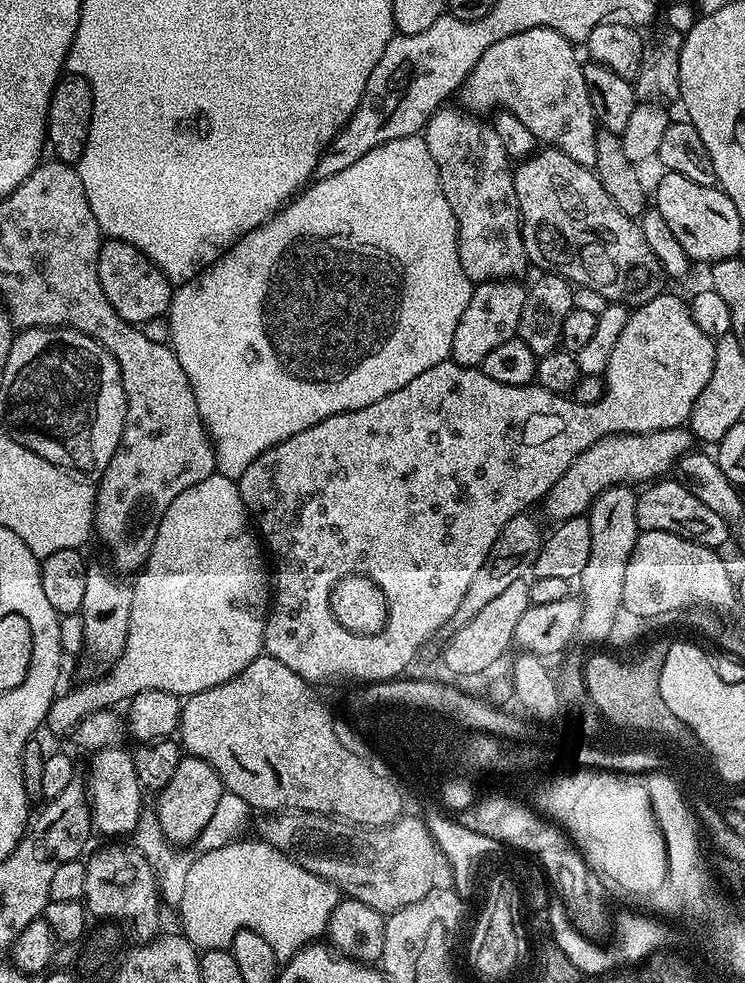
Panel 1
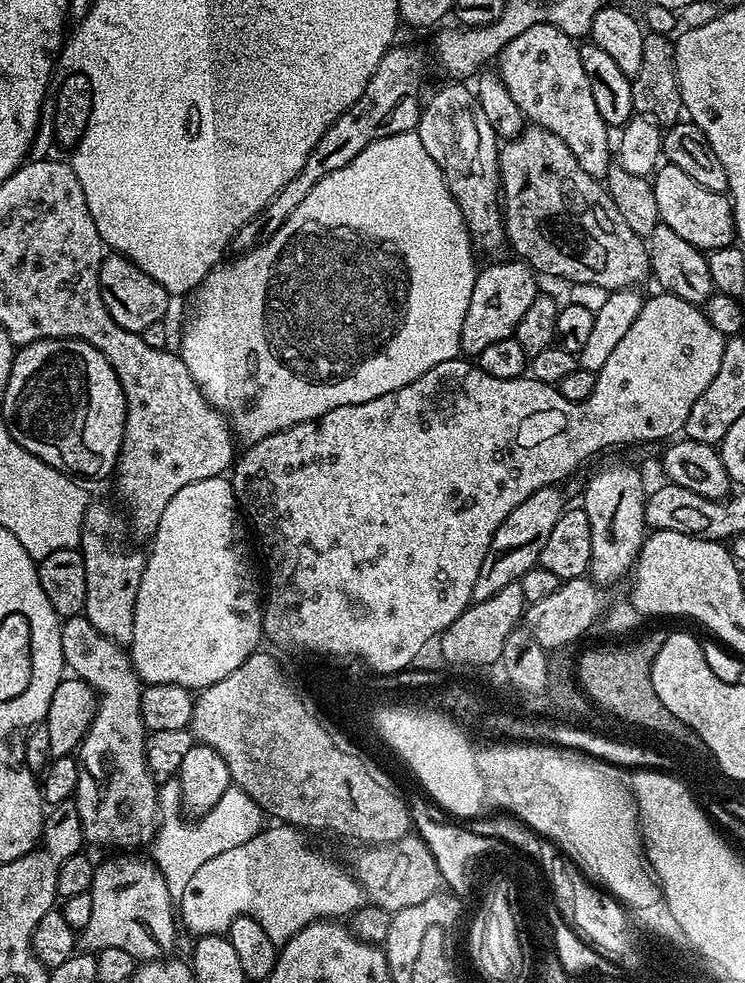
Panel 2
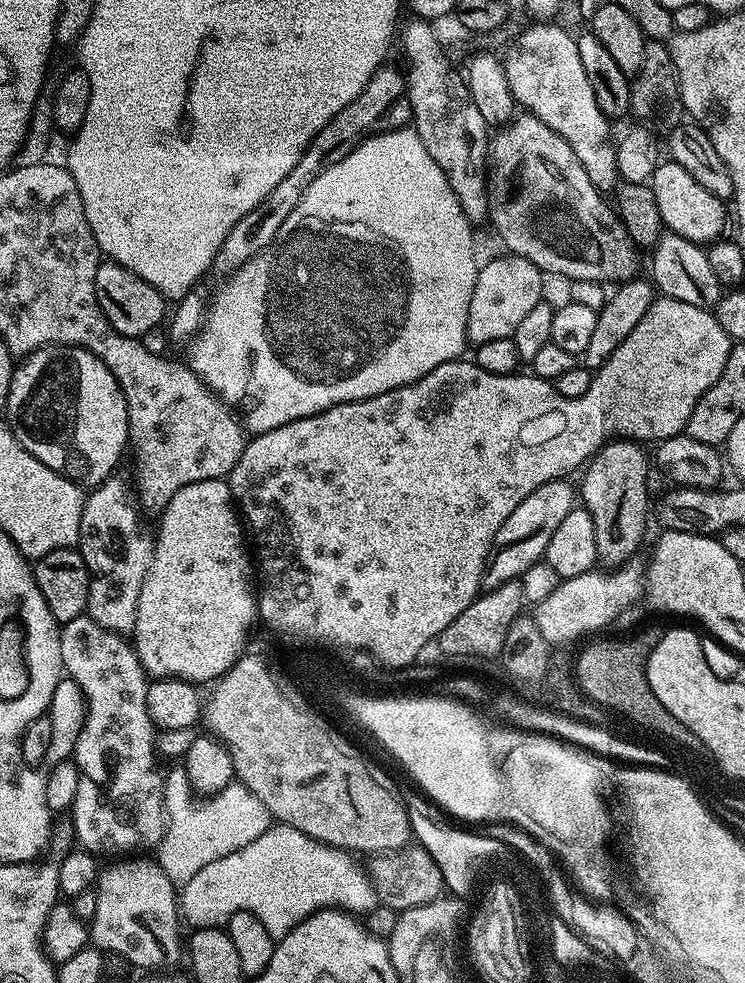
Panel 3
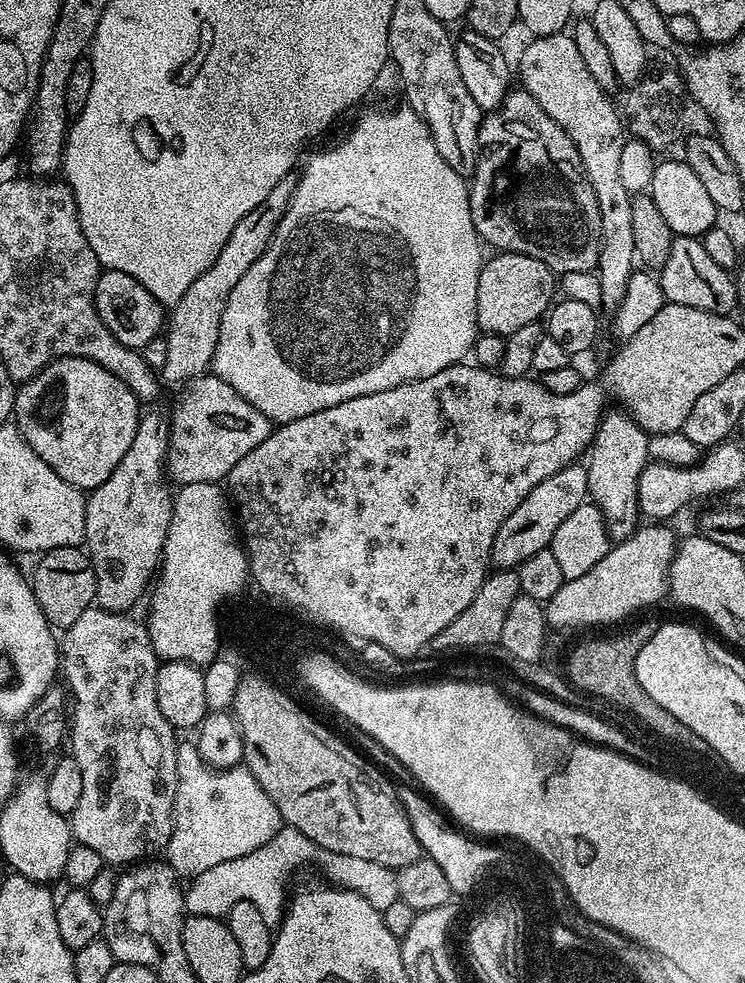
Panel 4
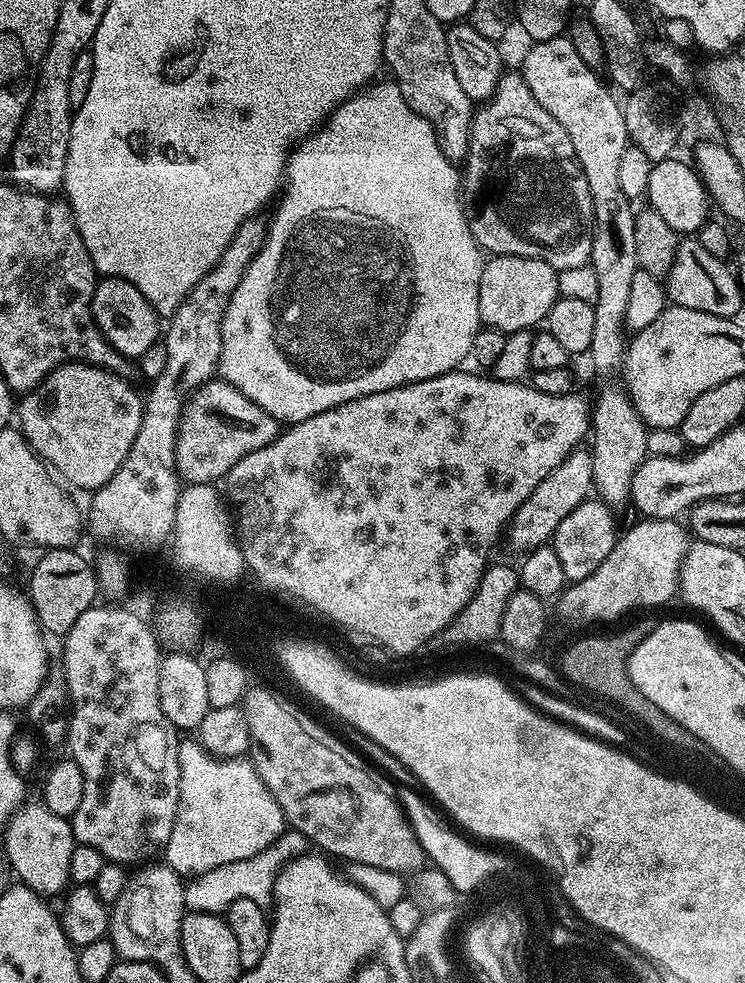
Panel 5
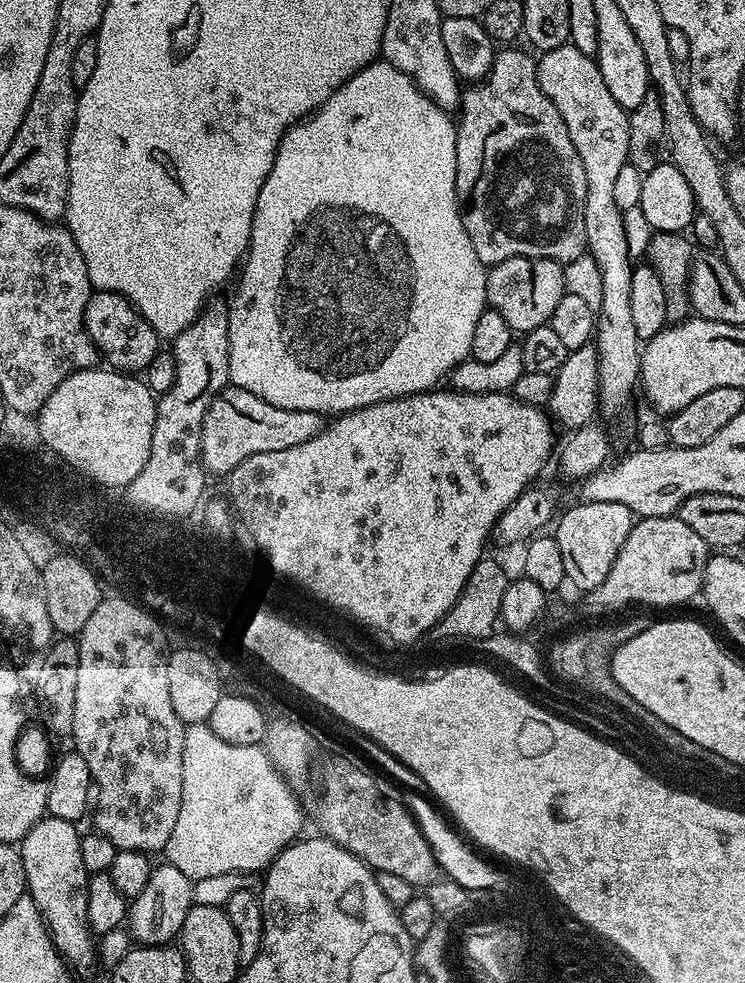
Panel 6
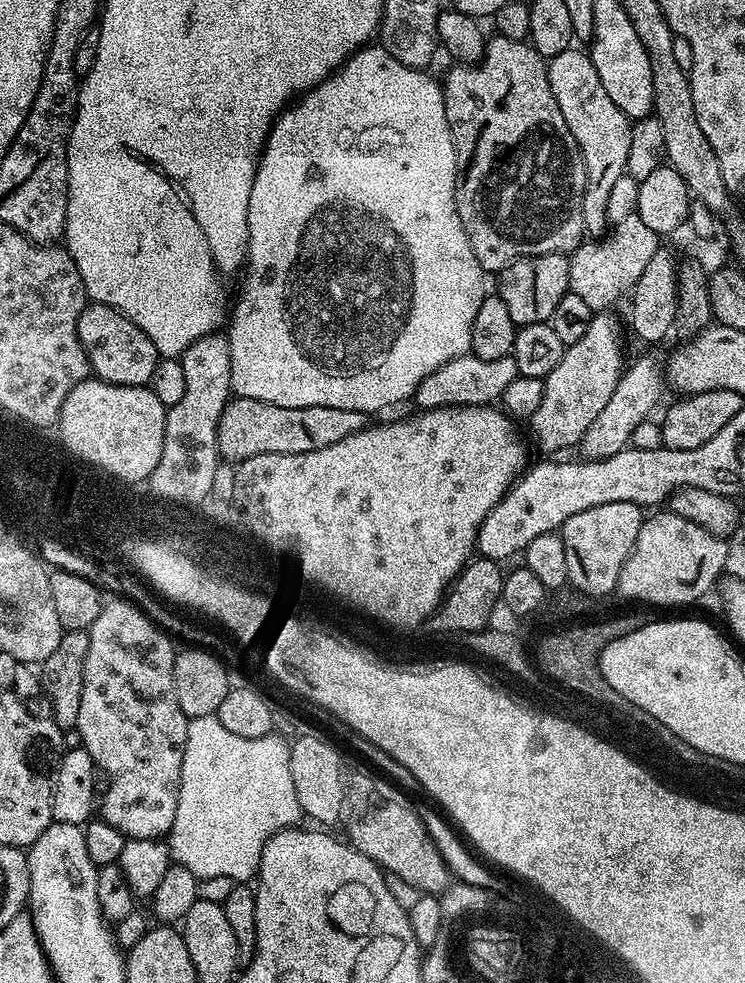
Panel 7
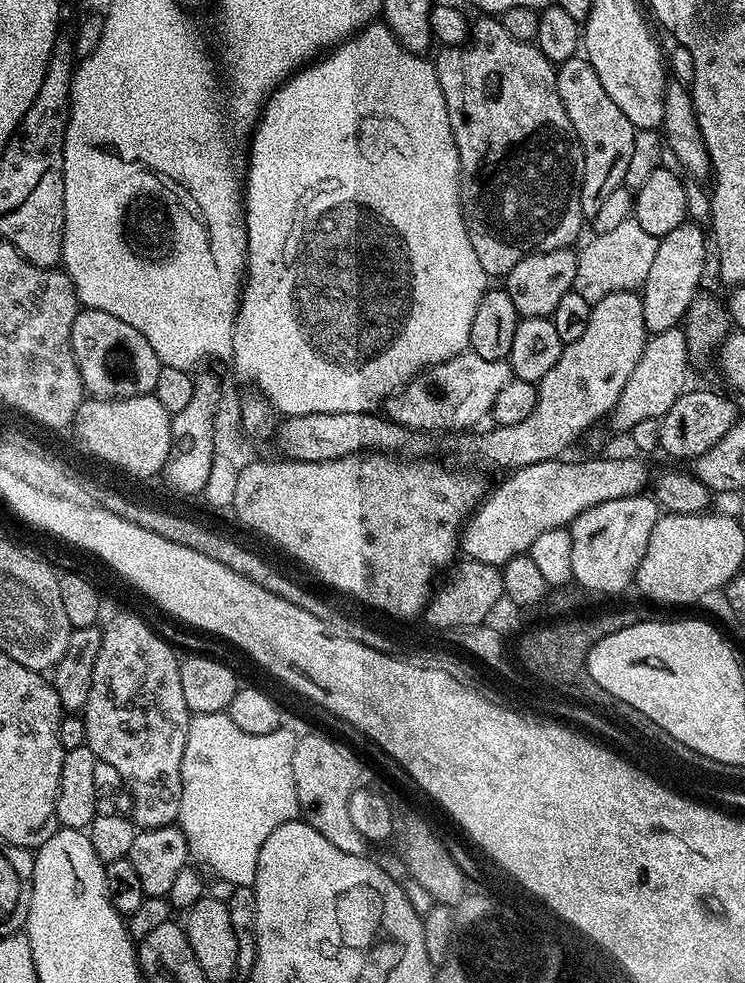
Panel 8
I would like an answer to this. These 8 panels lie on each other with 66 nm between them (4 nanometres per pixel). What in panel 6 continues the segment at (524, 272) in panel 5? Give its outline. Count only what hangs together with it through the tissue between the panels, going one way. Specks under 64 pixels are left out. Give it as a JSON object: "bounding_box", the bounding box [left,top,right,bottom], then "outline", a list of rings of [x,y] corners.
{"bounding_box":[486,256,564,334],"outline":[[[515,256],[506,258],[506,262],[498,262],[487,269],[486,294],[488,295],[487,307],[493,308],[506,322],[510,322],[513,333],[523,334],[534,330],[538,326],[547,324],[554,314],[554,306],[562,302],[564,297],[564,267],[558,260],[547,260],[541,256]]]}

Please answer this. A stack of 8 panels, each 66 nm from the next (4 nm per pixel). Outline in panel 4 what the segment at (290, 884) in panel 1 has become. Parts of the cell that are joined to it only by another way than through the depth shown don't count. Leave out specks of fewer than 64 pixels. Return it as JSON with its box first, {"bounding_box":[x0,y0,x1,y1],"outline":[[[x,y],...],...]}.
{"bounding_box":[184,826,400,929],"outline":[[[284,826],[266,842],[242,858],[230,858],[230,862],[218,862],[202,874],[191,877],[189,888],[184,892],[184,911],[188,916],[227,917],[234,902],[251,902],[257,908],[266,926],[275,929],[284,918],[286,896],[284,887],[288,884],[288,875],[303,864],[316,863],[329,885],[345,888],[370,902],[374,910],[384,913],[392,903],[400,899],[396,885],[396,872],[378,862],[369,862],[366,858],[354,858],[350,854],[334,854],[330,850],[318,847],[306,834]]]}

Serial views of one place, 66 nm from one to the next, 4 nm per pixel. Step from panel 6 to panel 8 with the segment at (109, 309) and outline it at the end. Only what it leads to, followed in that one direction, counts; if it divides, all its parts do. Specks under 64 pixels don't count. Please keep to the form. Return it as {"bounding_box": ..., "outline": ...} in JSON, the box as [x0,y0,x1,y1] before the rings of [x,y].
{"bounding_box":[70,308,162,400],"outline":[[[84,308],[77,311],[70,330],[70,346],[89,397],[121,400],[154,393],[154,382],[158,382],[158,370],[162,366],[158,354],[154,354],[150,342],[146,342],[134,326],[122,322],[122,318],[106,314],[106,310]]]}

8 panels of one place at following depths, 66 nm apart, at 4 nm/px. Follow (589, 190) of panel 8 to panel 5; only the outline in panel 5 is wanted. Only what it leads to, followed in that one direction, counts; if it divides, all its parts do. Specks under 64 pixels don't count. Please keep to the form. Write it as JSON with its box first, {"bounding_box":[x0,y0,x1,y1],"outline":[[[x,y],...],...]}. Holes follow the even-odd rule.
{"bounding_box":[522,35,649,506],"outline":[[[567,35],[556,36],[553,40],[538,40],[531,45],[532,49],[524,56],[522,75],[526,86],[530,86],[530,94],[538,98],[538,106],[546,110],[558,121],[562,130],[570,134],[570,142],[574,142],[574,154],[586,174],[586,182],[590,186],[592,199],[592,259],[590,267],[597,275],[598,298],[593,304],[594,310],[594,342],[590,342],[587,355],[592,356],[592,364],[600,372],[612,372],[621,367],[626,357],[626,306],[630,299],[630,285],[634,282],[634,274],[638,271],[636,251],[634,250],[634,226],[636,212],[633,201],[619,188],[618,168],[622,154],[630,147],[626,122],[623,120],[624,110],[621,101],[612,97],[613,89],[603,79],[599,80],[597,69],[582,62],[578,50],[569,42]],[[623,387],[620,388],[604,388],[600,393],[596,396],[596,404],[594,400],[594,407],[590,412],[590,441],[592,440],[592,444],[590,443],[590,451],[592,453],[592,461],[594,462],[594,478],[592,479],[592,483],[594,485],[594,492],[599,499],[603,500],[605,504],[609,506],[617,506],[616,504],[620,504],[623,500],[627,501],[632,494],[632,479],[634,478],[634,474],[638,470],[638,466],[644,459],[648,456],[648,447],[646,446],[646,438],[648,437],[649,429],[646,427],[644,419],[638,414],[638,410],[635,406],[632,405],[632,397],[628,395],[627,391]]]}

